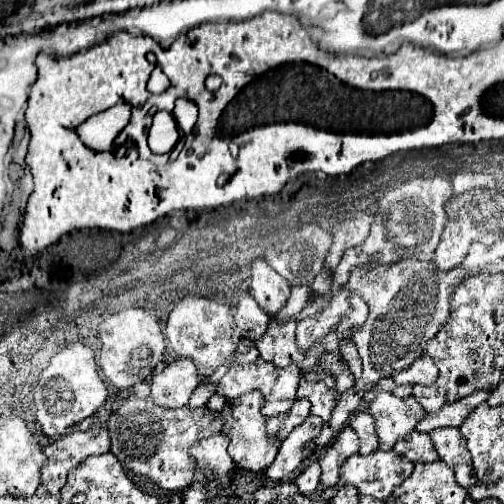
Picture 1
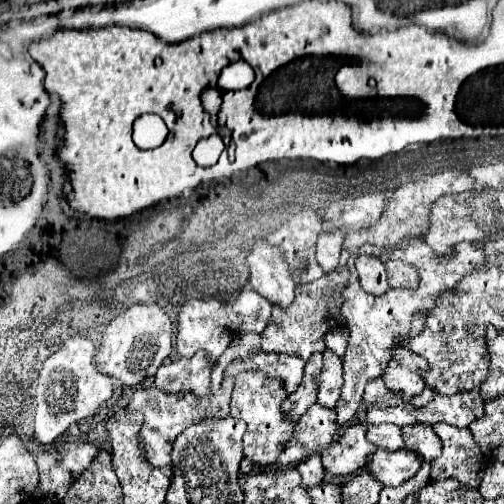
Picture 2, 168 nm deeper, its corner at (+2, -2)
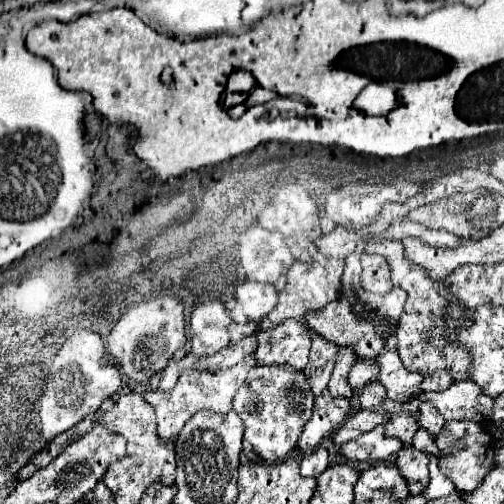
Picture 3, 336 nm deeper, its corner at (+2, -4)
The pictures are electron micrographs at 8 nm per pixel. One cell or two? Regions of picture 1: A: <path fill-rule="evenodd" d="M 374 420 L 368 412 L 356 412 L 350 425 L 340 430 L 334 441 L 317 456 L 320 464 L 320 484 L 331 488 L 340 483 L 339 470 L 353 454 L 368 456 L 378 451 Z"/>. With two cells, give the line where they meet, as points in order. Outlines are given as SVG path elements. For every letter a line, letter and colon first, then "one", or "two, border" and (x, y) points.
A: two, border (350, 425), (350, 428), (358, 438), (358, 452)

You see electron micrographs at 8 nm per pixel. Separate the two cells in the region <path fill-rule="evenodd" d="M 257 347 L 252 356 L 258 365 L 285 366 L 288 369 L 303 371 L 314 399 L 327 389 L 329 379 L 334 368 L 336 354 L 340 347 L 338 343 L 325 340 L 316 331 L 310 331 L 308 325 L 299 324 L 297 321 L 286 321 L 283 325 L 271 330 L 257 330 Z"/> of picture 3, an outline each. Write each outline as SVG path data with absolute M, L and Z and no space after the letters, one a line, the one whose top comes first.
M286 321L271 330L257 330L257 347L252 356L258 365L285 366L303 371L307 366L312 339L308 325Z
M316 331L311 332L312 344L307 366L303 369L304 378L308 382L314 399L327 389L334 368L338 343L325 340Z

